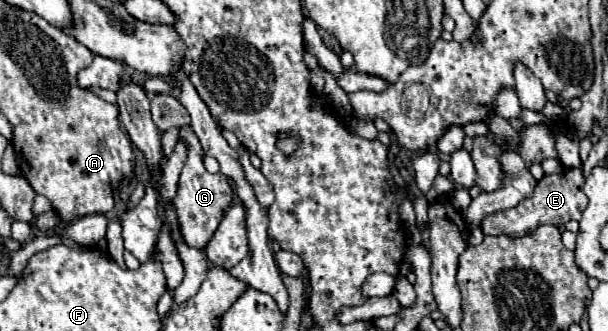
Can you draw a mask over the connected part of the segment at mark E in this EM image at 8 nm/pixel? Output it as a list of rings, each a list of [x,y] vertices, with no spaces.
[[[583,165],[565,169],[563,173],[553,173],[553,175],[543,175],[543,179],[537,183],[533,197],[523,199],[517,207],[497,211],[487,215],[481,223],[483,235],[507,235],[507,237],[523,237],[531,231],[535,231],[539,225],[555,225],[563,227],[567,221],[581,219],[583,209],[587,207],[587,195],[583,193],[585,177],[583,177]]]

